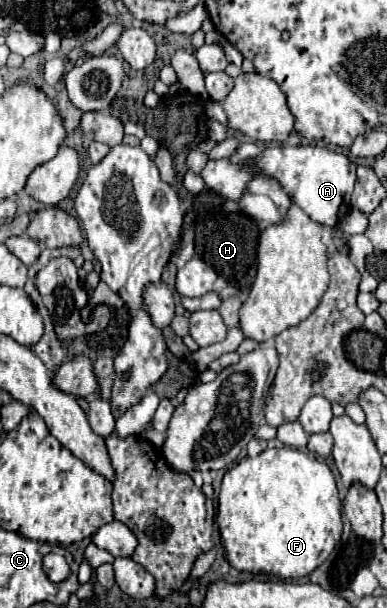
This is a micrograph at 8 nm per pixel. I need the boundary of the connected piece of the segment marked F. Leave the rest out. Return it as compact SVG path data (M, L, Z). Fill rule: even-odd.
M293 447L267 449L257 457L245 457L231 467L221 481L219 493L219 533L231 567L249 573L271 573L281 579L297 579L315 571L341 539L341 501L333 471L317 457Z

